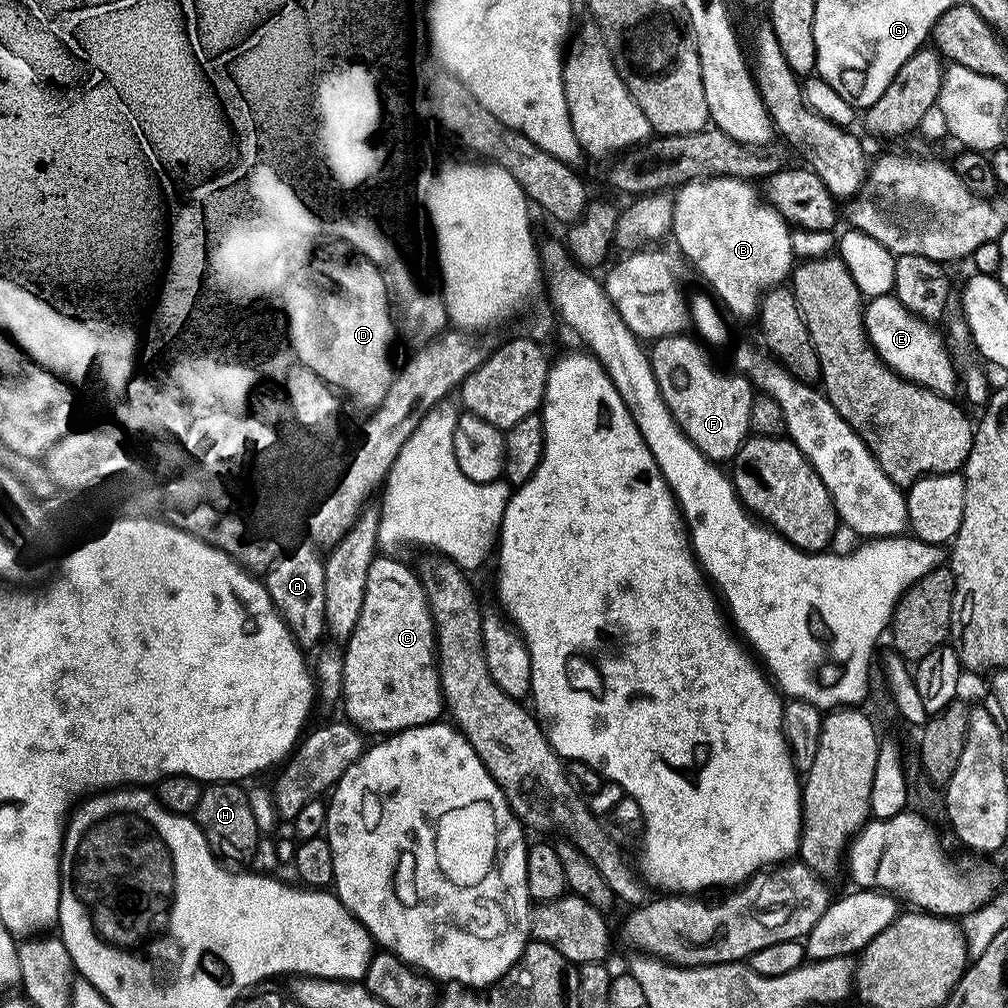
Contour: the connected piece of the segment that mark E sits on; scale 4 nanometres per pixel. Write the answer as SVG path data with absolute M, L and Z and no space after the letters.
M895 295L877 296L867 305L864 325L868 331L868 341L880 359L892 371L898 373L909 384L919 384L938 392L945 398L955 397L956 368L952 365L952 356L948 353L949 345L935 332L929 321L920 319Z

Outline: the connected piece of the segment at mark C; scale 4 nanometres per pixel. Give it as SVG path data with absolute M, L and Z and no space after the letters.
M377 558L373 562L372 573L369 574L369 584L366 586L364 612L361 614L360 621L357 624L356 632L353 633L351 640L346 645L344 652L344 697L342 700L342 708L348 711L347 719L361 733L369 734L373 732L376 738L387 738L398 732L405 732L411 728L421 728L427 724L435 724L437 722L432 716L438 719L436 712L445 715L446 705L443 690L436 692L436 683L440 681L440 669L438 667L438 625L433 617L432 608L428 601L428 593L425 591L425 581L416 577L410 569L404 564L399 564L396 558Z

